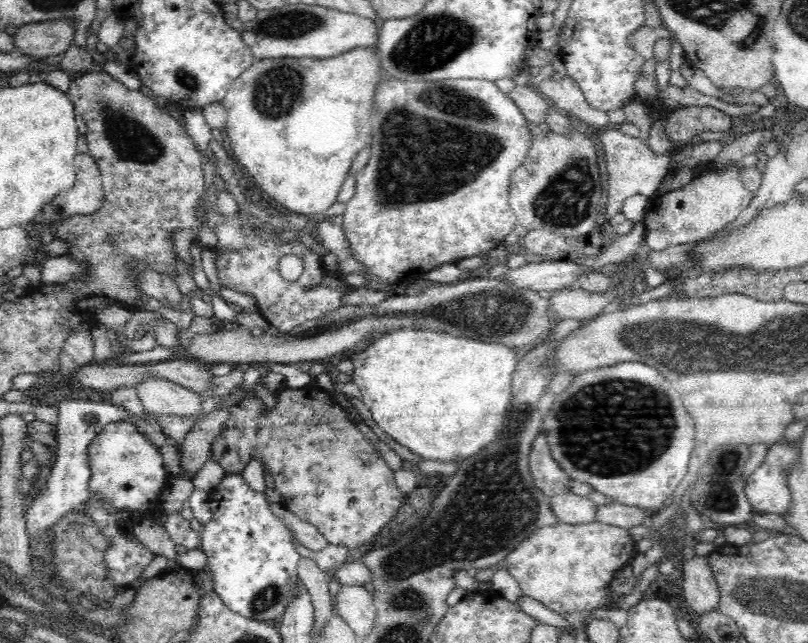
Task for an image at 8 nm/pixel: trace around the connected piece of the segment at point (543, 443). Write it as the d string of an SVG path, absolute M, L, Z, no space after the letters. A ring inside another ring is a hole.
M538 435L533 442L529 456L529 469L534 484L547 496L554 497L560 492L570 493L572 479L552 457L546 435Z

